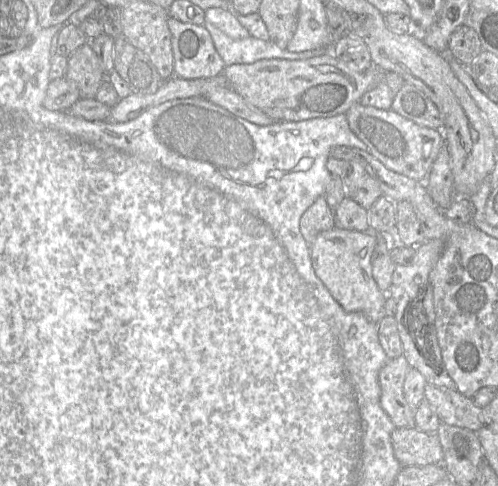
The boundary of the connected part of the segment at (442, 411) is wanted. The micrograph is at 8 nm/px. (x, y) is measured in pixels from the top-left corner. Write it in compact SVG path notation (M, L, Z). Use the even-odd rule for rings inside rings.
M430 383L425 386L424 398L436 412L440 422L477 432L482 426L482 408L472 398L457 389L440 388Z

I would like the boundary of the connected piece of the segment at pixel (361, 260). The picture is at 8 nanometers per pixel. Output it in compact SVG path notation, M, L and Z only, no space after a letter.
M336 226L321 232L310 244L312 266L335 300L348 312L363 313L379 323L385 315L387 293L377 285L372 273L372 253L377 236L373 231L359 232Z

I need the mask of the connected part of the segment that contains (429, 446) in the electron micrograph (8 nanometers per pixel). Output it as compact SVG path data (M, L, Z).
M396 427L391 439L394 455L402 466L443 462L443 449L436 433L426 433L416 427Z

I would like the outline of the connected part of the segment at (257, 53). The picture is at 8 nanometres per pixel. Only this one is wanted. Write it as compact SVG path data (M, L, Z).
M205 21L215 48L226 66L233 64L251 64L261 59L304 60L332 52L333 46L302 52L289 52L280 49L271 40L264 41L253 36L244 39L233 39L219 28Z

